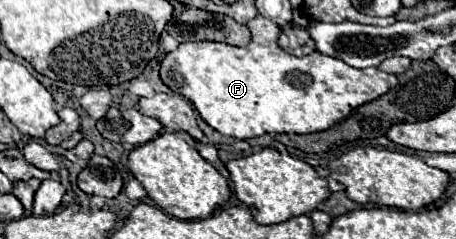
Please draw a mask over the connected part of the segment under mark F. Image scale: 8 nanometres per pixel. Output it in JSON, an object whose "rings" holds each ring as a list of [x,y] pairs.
{"rings":[[[255,17],[247,23],[251,29],[251,43],[245,47],[233,47],[227,43],[181,43],[175,51],[167,53],[161,61],[161,79],[171,89],[187,97],[205,123],[209,123],[213,129],[217,129],[221,135],[237,137],[237,139],[251,139],[259,137],[263,133],[275,135],[275,133],[315,133],[325,131],[339,119],[347,117],[355,107],[373,101],[387,91],[391,91],[397,85],[397,77],[391,73],[385,73],[381,69],[369,67],[369,69],[355,69],[343,63],[341,59],[323,55],[319,51],[295,57],[289,55],[279,47],[279,35],[281,27],[265,17]]]}

